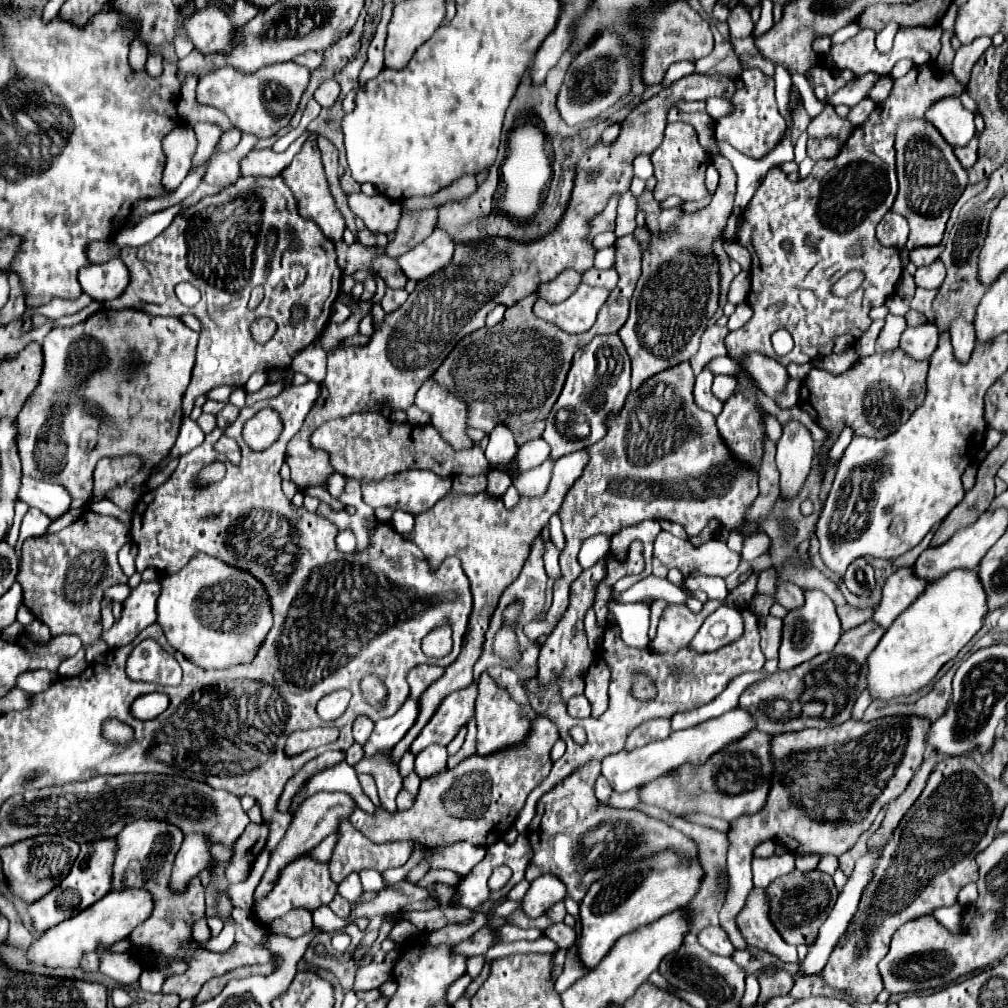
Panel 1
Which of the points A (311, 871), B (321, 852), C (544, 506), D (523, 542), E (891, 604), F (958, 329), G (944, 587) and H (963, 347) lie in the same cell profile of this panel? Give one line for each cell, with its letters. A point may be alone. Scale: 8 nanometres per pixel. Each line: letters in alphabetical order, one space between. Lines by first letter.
A
B
C D
E
F H
G

